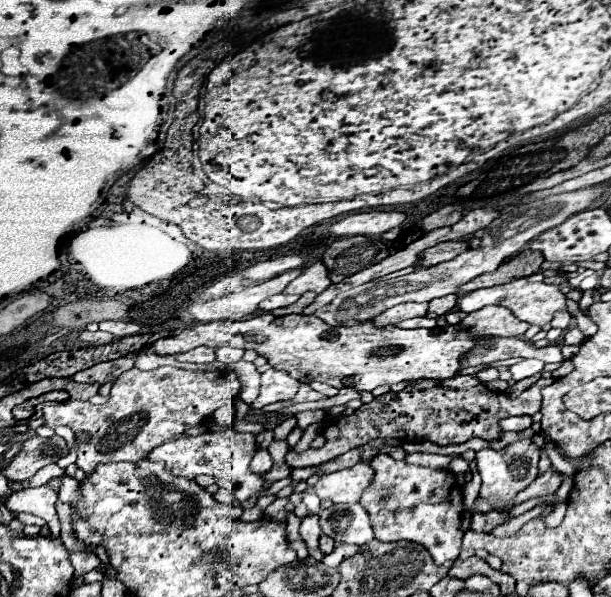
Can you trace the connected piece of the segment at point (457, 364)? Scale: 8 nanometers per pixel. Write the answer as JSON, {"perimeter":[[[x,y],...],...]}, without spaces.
{"perimeter":[[[263,313],[263,315],[253,315],[249,319],[241,321],[211,321],[211,323],[197,323],[191,329],[181,331],[179,335],[159,339],[153,345],[145,347],[145,351],[155,351],[159,355],[177,355],[191,351],[199,345],[217,349],[221,345],[231,345],[231,347],[241,347],[241,349],[253,349],[259,355],[263,355],[273,369],[283,369],[291,377],[299,379],[301,383],[311,383],[311,381],[323,381],[329,383],[337,389],[341,385],[361,389],[361,391],[373,391],[379,385],[395,385],[395,383],[415,383],[421,379],[433,379],[433,381],[445,381],[451,379],[459,373],[461,369],[461,359],[469,353],[469,349],[475,347],[475,339],[479,335],[473,335],[469,329],[463,329],[461,325],[447,325],[447,327],[435,327],[435,329],[401,329],[395,325],[385,325],[377,327],[373,321],[363,321],[353,327],[331,327],[319,317],[313,315],[285,315],[285,317],[275,317],[273,313]]]}

